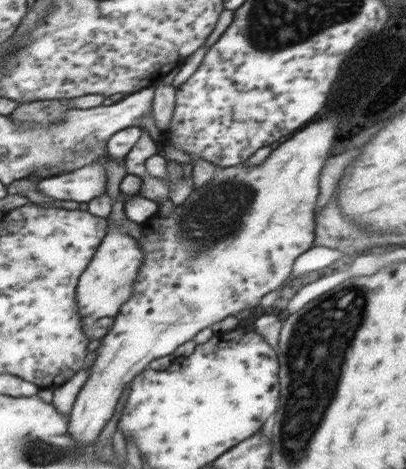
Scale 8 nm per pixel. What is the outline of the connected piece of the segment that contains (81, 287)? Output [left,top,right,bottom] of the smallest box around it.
[77,202,143,340]

